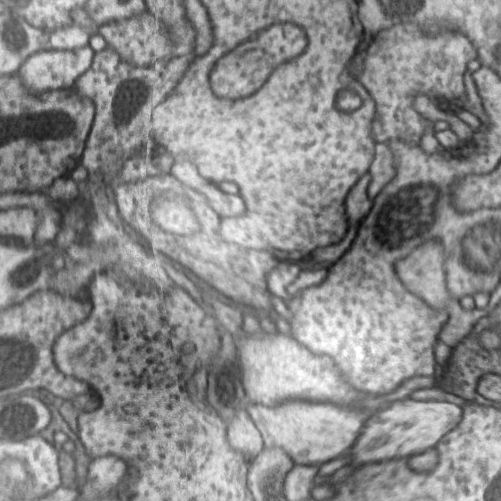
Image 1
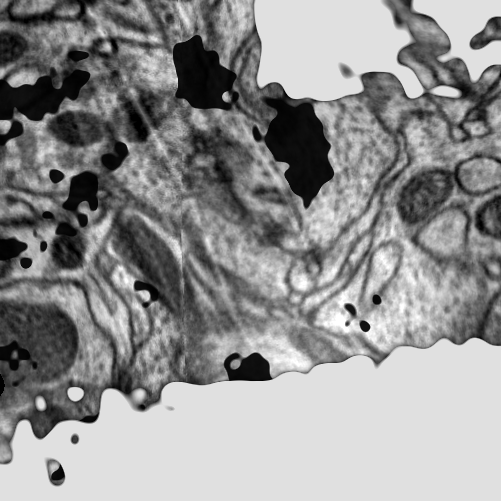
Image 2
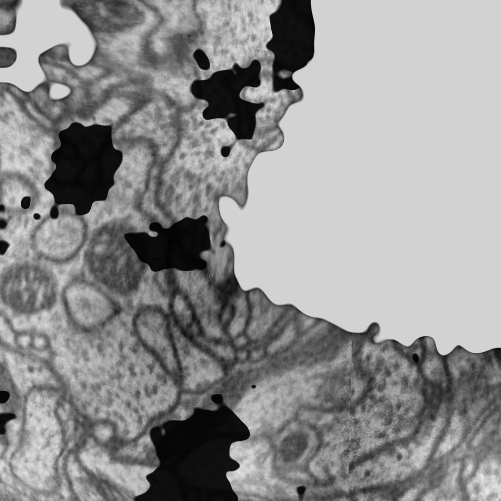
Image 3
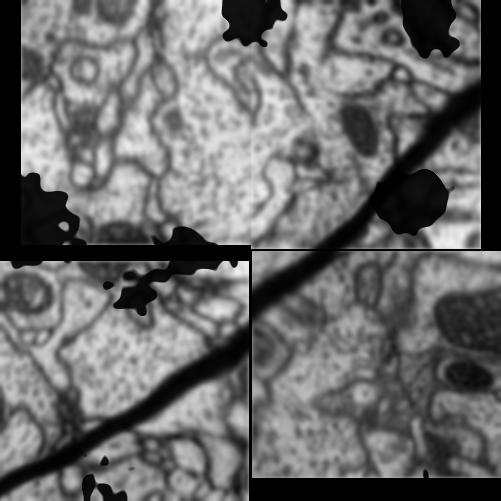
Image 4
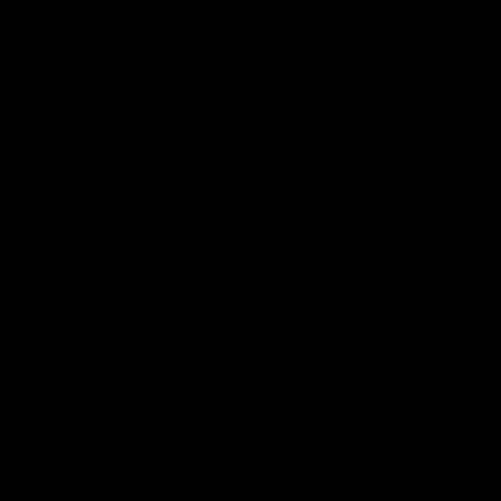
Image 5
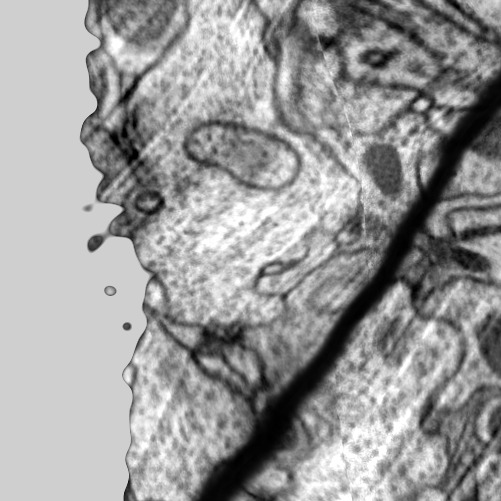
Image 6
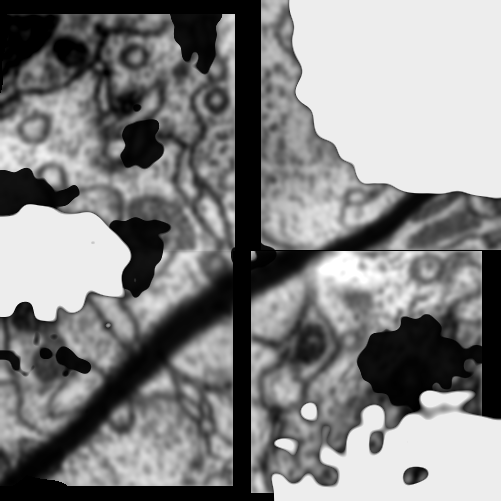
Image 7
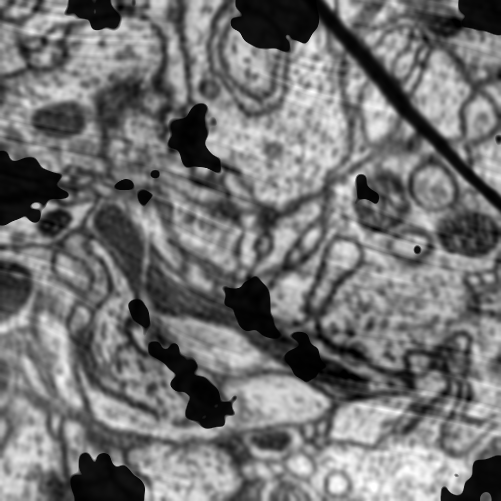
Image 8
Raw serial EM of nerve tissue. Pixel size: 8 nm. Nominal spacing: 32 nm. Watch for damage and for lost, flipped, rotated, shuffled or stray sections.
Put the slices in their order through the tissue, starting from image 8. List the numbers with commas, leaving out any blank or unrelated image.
8, 3, 2, 4, 7, 6, 1

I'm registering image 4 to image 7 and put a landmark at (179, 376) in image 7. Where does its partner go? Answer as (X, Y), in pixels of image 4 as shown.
(139, 439)

